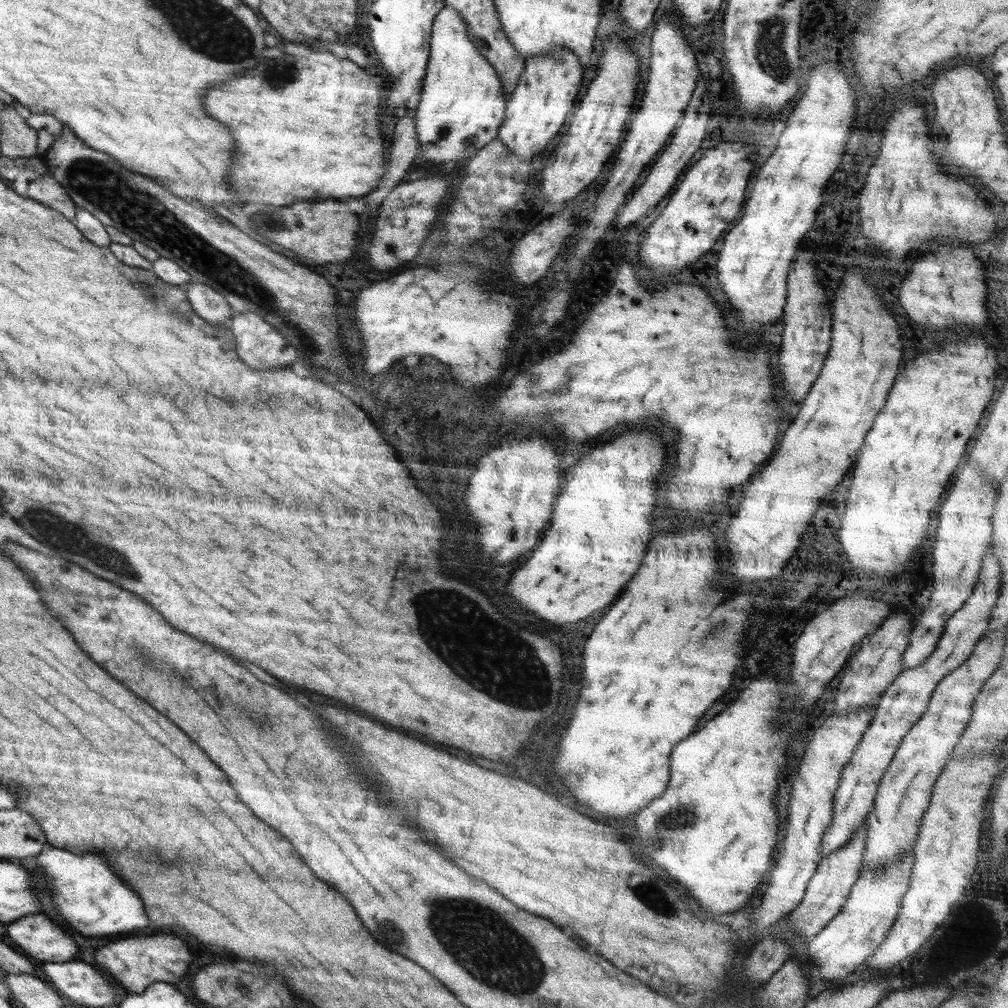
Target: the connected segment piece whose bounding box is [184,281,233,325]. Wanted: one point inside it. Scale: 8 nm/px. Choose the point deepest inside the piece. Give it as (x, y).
(211, 305)

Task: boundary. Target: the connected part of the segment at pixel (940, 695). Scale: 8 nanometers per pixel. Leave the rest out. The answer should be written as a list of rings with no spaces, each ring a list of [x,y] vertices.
[[[1006,630],[985,633],[980,638],[968,660],[940,680],[926,712],[902,739],[895,758],[880,779],[877,800],[865,818],[868,825],[862,868],[872,866],[872,870],[884,870],[892,862],[898,862],[904,852],[910,852],[915,847],[920,823],[930,806],[936,780],[970,721],[972,705],[982,685],[1000,665]]]

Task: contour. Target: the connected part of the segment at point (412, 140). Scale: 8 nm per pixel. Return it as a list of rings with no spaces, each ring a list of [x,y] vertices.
[[[413,97],[406,107],[406,114],[404,114],[402,120],[396,124],[396,132],[394,132],[394,138],[392,138],[392,148],[390,148],[390,156],[388,156],[388,164],[386,164],[386,172],[380,178],[376,190],[380,190],[380,188],[390,188],[392,190],[402,180],[408,166],[413,166],[412,160],[416,158],[416,153],[419,150],[414,124],[414,113],[416,113],[418,102],[416,97]]]

